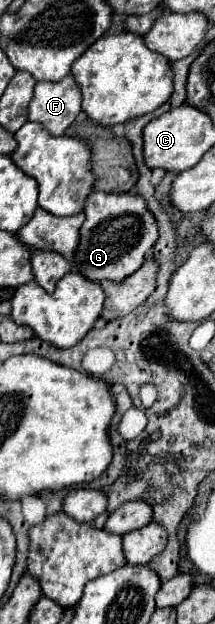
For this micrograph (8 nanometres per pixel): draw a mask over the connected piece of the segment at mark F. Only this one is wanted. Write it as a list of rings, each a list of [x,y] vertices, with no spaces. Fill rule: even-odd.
[[[72,73],[56,83],[36,83],[28,109],[28,121],[42,123],[52,135],[62,135],[82,111],[82,91]]]

